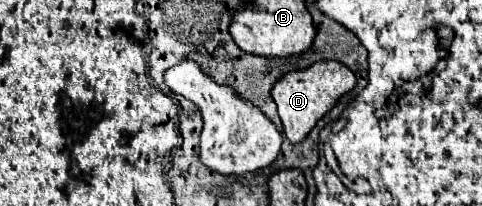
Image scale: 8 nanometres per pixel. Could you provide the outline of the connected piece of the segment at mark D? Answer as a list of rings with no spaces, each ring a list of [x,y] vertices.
[[[318,61],[306,69],[288,71],[272,87],[272,99],[278,107],[278,115],[284,125],[284,135],[292,143],[300,143],[316,125],[316,121],[326,115],[334,103],[356,85],[354,73],[340,61]]]

